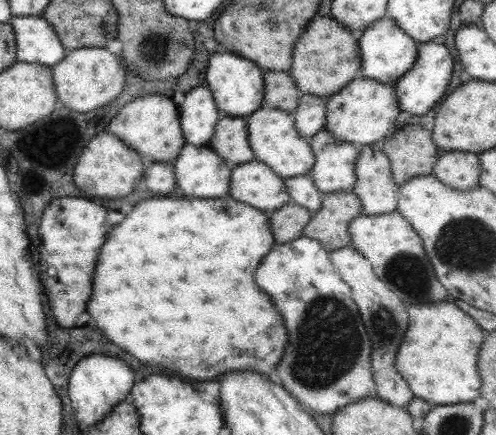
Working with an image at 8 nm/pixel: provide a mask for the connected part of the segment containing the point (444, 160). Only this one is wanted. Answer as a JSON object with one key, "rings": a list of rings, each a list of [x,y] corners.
{"rings":[[[443,151],[432,166],[431,174],[446,187],[462,191],[478,186],[479,171],[477,154]]]}

